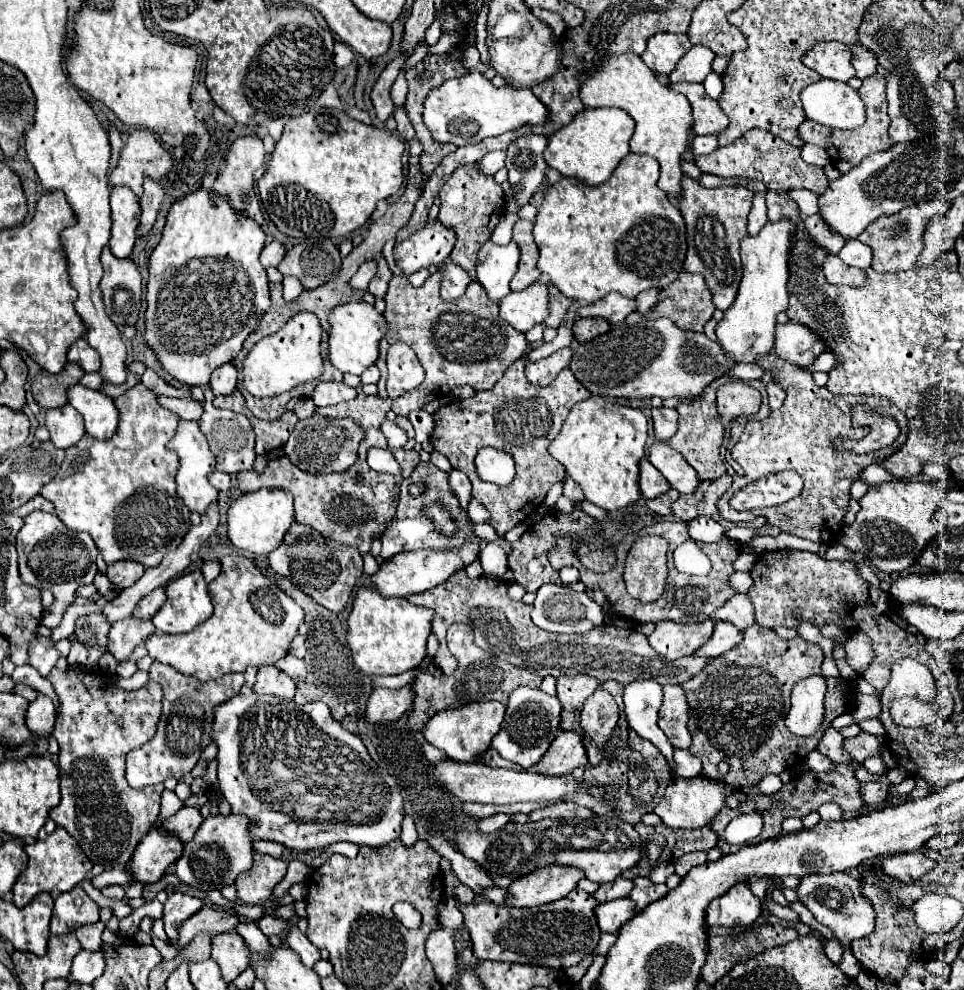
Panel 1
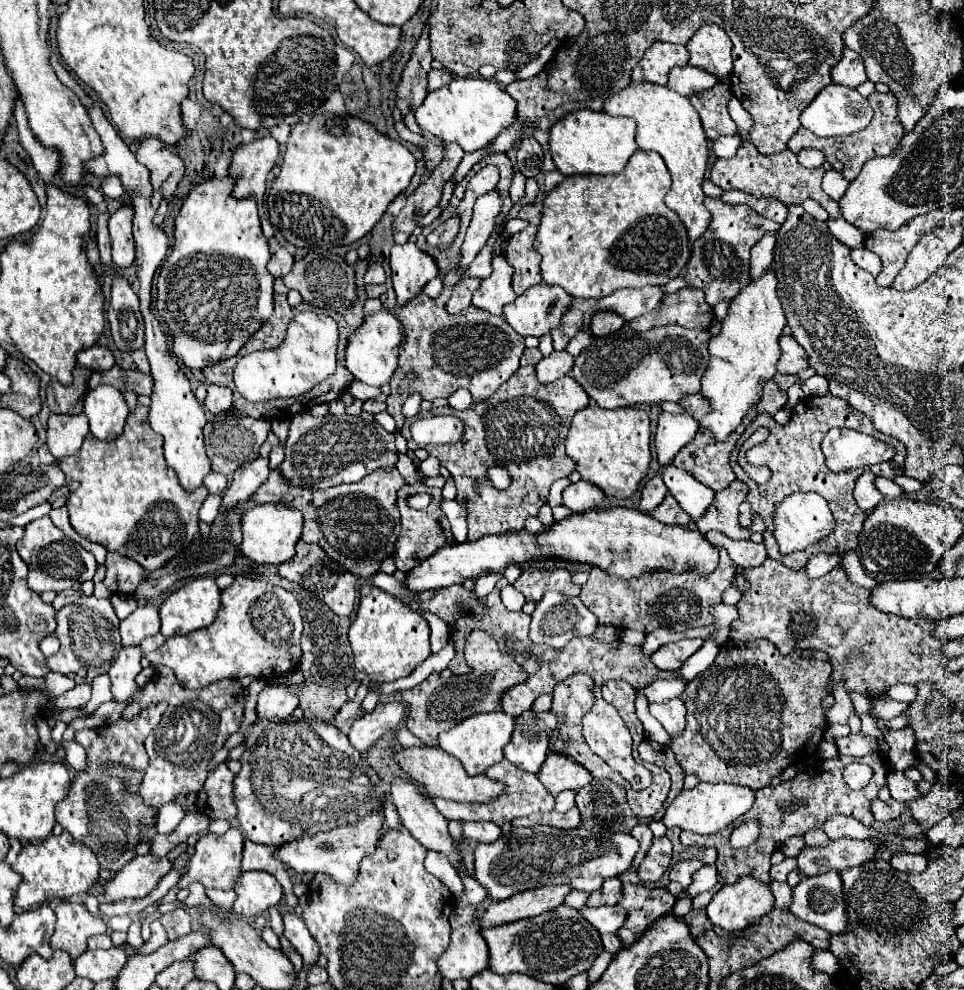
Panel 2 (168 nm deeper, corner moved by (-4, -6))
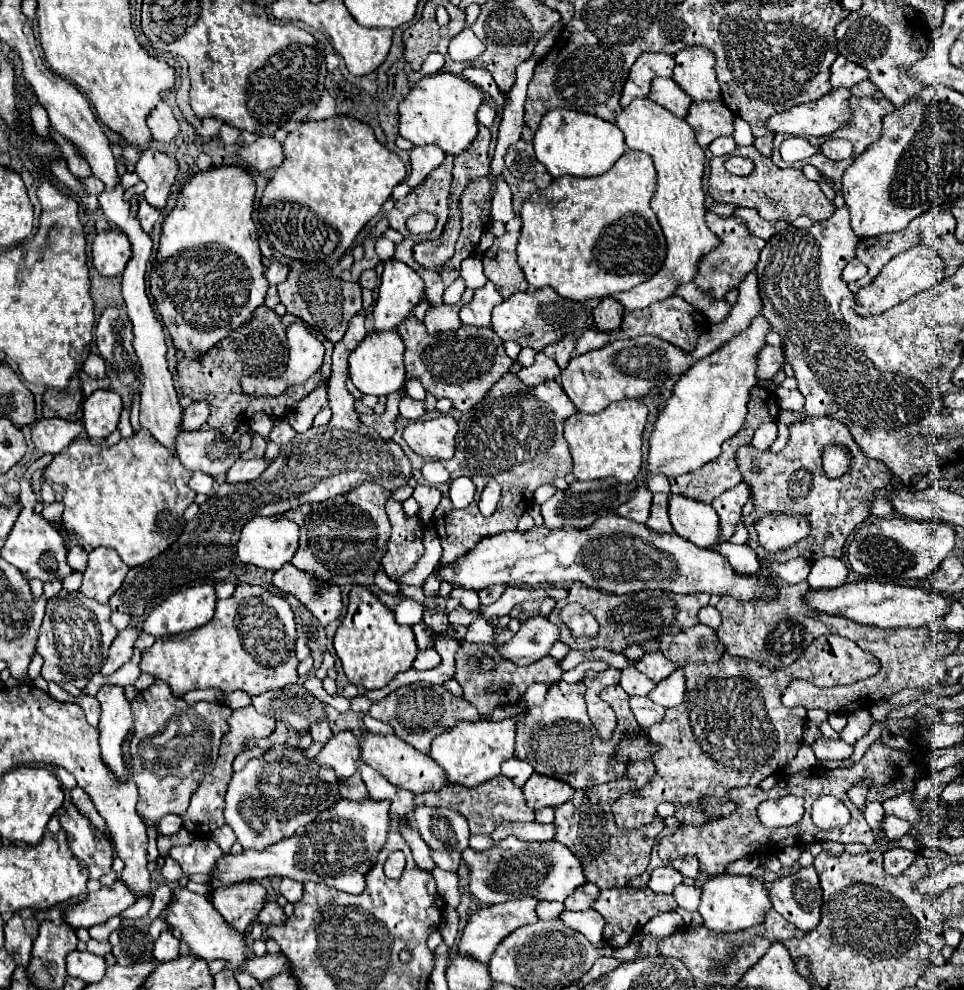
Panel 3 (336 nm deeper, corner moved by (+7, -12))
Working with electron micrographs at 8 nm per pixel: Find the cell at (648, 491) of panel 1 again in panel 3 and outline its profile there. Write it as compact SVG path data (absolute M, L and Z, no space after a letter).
M640 486L632 492L632 496L616 512L618 516L644 524L650 516L650 504L652 504L652 492L648 492L646 486Z

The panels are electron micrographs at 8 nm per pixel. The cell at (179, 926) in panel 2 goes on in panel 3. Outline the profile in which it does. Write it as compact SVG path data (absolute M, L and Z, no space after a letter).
M164 930L160 934L160 938L154 942L154 958L158 962L168 962L168 960L174 960L178 956L178 938L170 932L170 930Z

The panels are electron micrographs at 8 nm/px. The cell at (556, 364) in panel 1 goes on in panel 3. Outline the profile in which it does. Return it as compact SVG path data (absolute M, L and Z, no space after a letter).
M538 352L536 354L536 360L532 366L528 368L522 368L518 372L518 378L526 384L526 386L538 386L538 384L544 384L548 380L556 380L560 376L560 368L558 364L548 358L544 352Z

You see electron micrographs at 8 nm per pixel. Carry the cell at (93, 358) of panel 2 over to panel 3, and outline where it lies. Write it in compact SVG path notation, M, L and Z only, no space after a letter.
M90 354L84 364L82 364L82 370L92 376L92 378L104 378L106 376L106 364L104 360L98 356L98 354Z

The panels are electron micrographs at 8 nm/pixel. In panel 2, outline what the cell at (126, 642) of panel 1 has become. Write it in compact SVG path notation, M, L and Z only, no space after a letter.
M139 646L121 648L117 660L111 664L109 678L111 678L111 692L113 700L117 702L129 702L131 696L139 690L135 678L141 672L141 650Z

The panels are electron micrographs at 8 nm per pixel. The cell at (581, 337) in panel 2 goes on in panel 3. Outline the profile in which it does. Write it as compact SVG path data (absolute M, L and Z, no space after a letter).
M586 330L586 332L576 340L574 354L584 354L584 352L588 352L588 350L596 350L596 348L600 348L602 344L606 344L608 340L610 340L610 334Z

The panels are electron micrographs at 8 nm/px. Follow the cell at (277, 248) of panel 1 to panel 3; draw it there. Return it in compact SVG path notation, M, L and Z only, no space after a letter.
M272 262L272 264L266 268L266 278L268 278L268 282L274 284L274 286L280 284L280 282L284 282L286 276L288 276L288 266L284 266L284 264L280 264L280 262Z

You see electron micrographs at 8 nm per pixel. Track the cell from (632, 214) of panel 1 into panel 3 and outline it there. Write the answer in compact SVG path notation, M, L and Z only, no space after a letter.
M628 150L606 174L602 176L596 176L596 178L572 178L572 176L562 176L562 178L554 178L552 184L544 190L536 190L528 202L522 204L520 208L520 218L522 218L522 234L520 234L520 240L518 240L518 264L520 268L524 270L524 276L528 280L530 286L534 288L544 288L544 286L550 286L554 288L560 296L568 298L568 300L574 300L574 302L586 302L590 298L608 298L616 292L626 292L638 284L642 284L644 280L650 280L664 264L664 256L666 256L666 240L664 240L664 234L662 234L662 228L654 216L654 212L650 210L650 198L656 190L656 170L654 170L654 164L652 164L652 158L644 152L632 152Z

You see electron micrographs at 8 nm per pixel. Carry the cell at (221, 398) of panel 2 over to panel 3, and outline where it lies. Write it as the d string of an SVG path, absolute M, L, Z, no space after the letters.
M206 400L194 402L192 406L188 406L188 408L184 410L182 428L184 428L184 430L200 430L200 428L208 422L208 416L210 416L208 402L206 402Z

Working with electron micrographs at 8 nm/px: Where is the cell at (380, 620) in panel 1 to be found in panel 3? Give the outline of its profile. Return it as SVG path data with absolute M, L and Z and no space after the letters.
M352 588L348 594L348 610L334 636L334 650L342 662L346 678L364 690L378 690L398 672L412 668L418 644L410 626L396 622L394 612L386 608L368 588Z

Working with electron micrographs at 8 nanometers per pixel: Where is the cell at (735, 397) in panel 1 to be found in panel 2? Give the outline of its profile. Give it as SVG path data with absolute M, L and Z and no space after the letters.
M829 394L817 396L817 398L809 398L809 400L803 400L801 404L797 404L795 410L793 410L791 422L787 426L783 426L783 428L779 428L777 424L773 426L773 418L769 414L759 414L751 422L751 426L755 426L755 430L757 428L767 428L767 430L773 428L771 434L769 434L769 438L763 444L759 444L759 446L755 446L755 448L751 448L747 452L747 460L751 464L767 464L773 470L773 476L763 486L751 486L751 492L749 492L747 500L739 508L738 519L740 525L747 527L749 518L759 516L763 520L763 524L767 526L771 522L771 510L775 508L775 504L779 500L783 500L783 496L793 494L793 492L817 492L817 494L821 494L827 500L827 504L829 504L829 508L831 508L831 512L835 516L835 522L837 522L835 530L827 538L823 538L821 544L813 544L807 550L795 552L791 556L779 554L779 548L775 546L775 538L771 538L771 534L767 534L767 530L765 530L763 532L763 544L765 544L765 548L769 552L769 558L783 562L787 568L801 570L807 564L807 560L809 560L811 554L817 554L817 552L843 554L847 550L855 550L857 548L857 534L859 534L859 530L863 526L863 520L867 518L867 514L857 506L857 502L853 498L855 482L857 482L857 478L859 478L859 474L863 470L851 470L851 472L843 472L843 474L831 474L831 470L825 464L825 456L821 452L821 440L823 440L823 436L831 428L853 428L857 432L863 432L863 434L875 436L877 440L883 440L885 444L889 444L889 446L895 448L895 456L889 462L871 466L870 470L876 476L885 478L897 478L897 476L903 474L905 446L899 440L891 438L891 436L875 432L873 426L871 426L871 420L867 416L863 416L859 410L853 410L841 398L835 398L835 396L829 396Z

